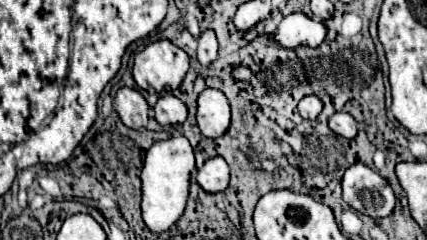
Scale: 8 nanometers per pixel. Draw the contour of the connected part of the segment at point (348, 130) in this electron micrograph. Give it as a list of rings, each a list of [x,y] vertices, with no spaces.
[[[335,113],[329,117],[329,129],[345,139],[353,139],[357,135],[357,123],[349,113]]]

